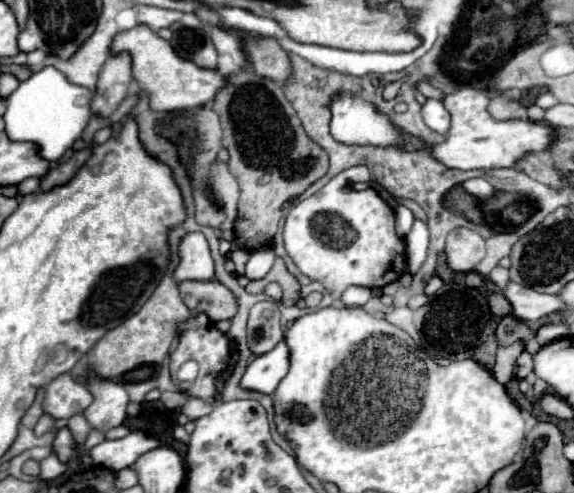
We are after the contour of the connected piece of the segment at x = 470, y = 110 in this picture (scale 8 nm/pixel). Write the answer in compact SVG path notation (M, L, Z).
M461 88L453 94L447 94L443 104L451 112L451 130L447 134L447 140L433 148L433 156L449 168L457 168L457 170L513 168L529 154L551 150L551 144L557 140L557 136L551 134L551 126L541 122L493 120L491 114L487 112L489 98L475 88Z

